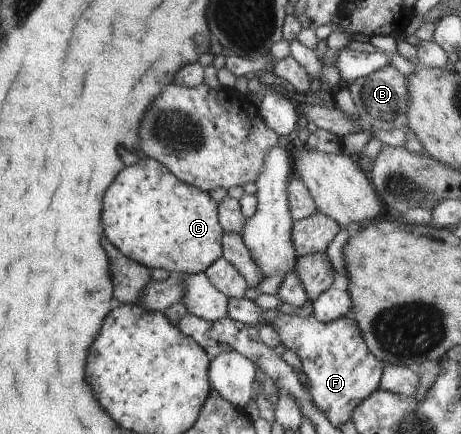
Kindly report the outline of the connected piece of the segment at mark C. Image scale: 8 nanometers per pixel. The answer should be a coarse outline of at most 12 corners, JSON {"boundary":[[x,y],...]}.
{"boundary":[[140,159],[104,195],[102,227],[150,270],[223,257],[219,203]]}

